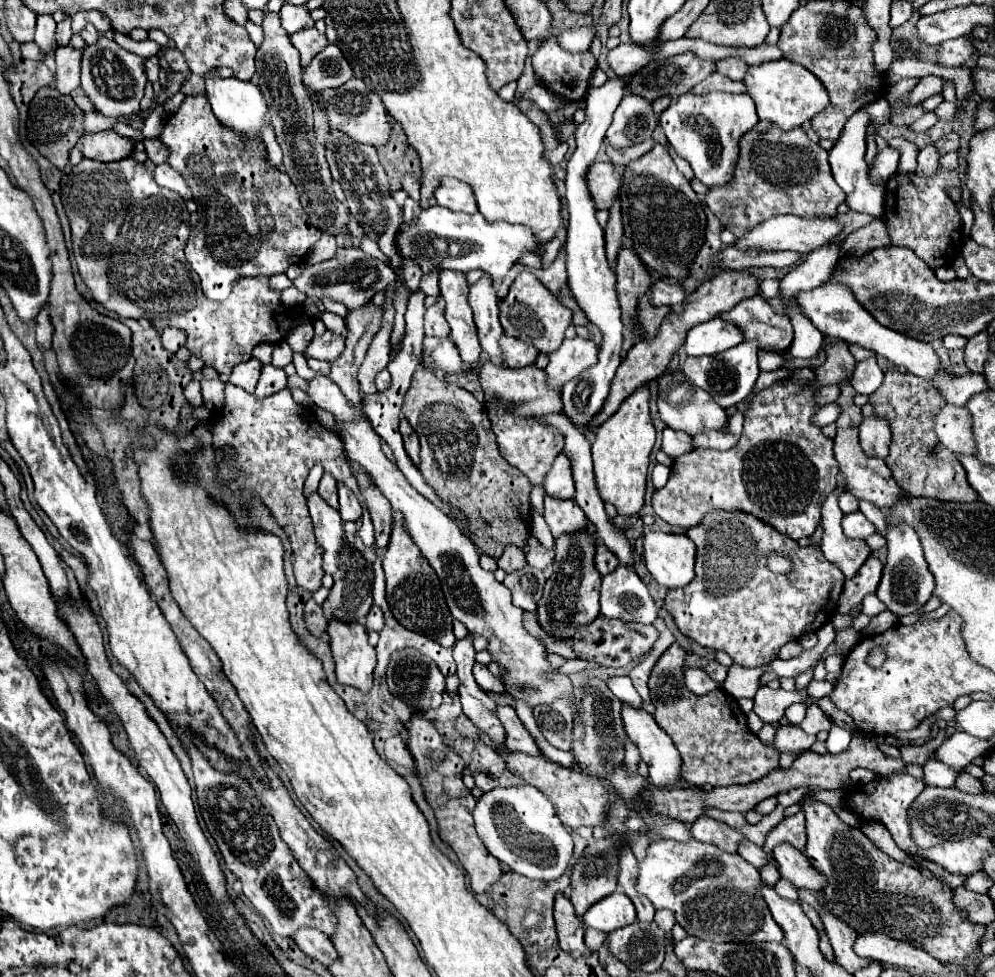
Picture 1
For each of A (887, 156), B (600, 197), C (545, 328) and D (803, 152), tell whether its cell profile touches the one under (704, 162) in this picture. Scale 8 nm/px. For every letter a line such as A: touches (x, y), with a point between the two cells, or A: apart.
A: apart
B: apart
C: apart
D: touches (736, 158)

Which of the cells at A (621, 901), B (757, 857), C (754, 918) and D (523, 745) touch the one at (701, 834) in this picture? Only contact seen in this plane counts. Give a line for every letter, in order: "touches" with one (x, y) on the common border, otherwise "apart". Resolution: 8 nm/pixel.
A: apart
B: touches (738, 844)
C: touches (715, 846)
D: apart

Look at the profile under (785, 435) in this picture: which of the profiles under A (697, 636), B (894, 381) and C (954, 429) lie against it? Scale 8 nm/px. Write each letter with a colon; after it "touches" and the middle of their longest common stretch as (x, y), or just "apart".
A: touches (748, 513)
B: apart
C: apart

